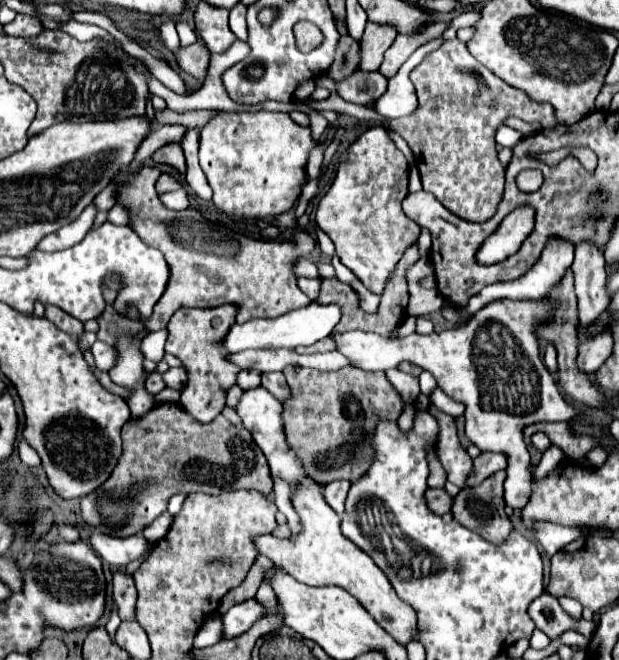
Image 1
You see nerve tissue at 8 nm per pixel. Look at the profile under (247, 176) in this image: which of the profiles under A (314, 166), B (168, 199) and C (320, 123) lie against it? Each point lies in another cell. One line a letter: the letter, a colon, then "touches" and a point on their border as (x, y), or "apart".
A: touches (308, 159)
B: apart
C: touches (312, 133)

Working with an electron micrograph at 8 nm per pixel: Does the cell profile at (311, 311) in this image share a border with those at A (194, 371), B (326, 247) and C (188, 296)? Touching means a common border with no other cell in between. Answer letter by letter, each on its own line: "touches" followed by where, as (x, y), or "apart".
A: touches (223, 337)
B: apart
C: touches (272, 317)

